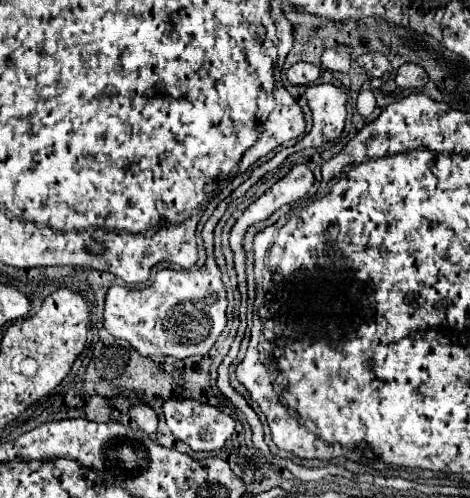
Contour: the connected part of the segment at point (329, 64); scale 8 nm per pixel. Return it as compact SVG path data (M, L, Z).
M334 47L322 53L322 69L352 75L352 59L348 47Z

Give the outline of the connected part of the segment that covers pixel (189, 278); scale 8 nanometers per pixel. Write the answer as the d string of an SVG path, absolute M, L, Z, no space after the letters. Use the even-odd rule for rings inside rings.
M212 239L204 241L206 247L206 263L198 271L186 271L186 269L158 269L156 279L146 289L130 289L114 285L106 293L104 303L104 329L118 337L128 341L142 357L154 357L154 355L168 355L174 359L186 359L190 355L208 355L216 339L220 337L224 325L226 325L226 291L220 279L220 271L216 267L214 255L212 255Z

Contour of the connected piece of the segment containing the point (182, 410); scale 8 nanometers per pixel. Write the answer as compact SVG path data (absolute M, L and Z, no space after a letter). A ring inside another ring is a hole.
M170 399L162 403L162 413L166 417L166 425L172 431L172 435L184 443L188 443L192 447L192 451L214 451L214 449L222 449L224 443L230 439L230 435L234 433L234 419L226 413L222 413L220 409L212 407L212 405L204 405L200 401L194 399Z

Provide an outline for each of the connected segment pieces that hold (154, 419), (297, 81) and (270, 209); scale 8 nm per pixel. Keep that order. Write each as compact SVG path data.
M136 401L136 405L132 405L132 409L130 409L130 415L132 415L132 419L138 423L138 427L144 433L154 433L156 431L156 427L158 427L158 415L146 403L138 403Z
M296 63L288 69L286 75L292 85L310 85L320 77L320 69L312 63Z
M296 165L286 177L282 177L278 183L274 183L260 199L256 199L240 217L238 217L238 221L234 223L234 227L232 227L232 231L230 231L230 235L228 235L228 241L230 241L230 249L232 249L232 255L234 255L234 271L236 271L236 277L238 277L238 291L240 291L240 295L242 295L242 301L246 301L246 277L244 277L244 251L242 251L242 237L244 237L244 231L250 227L250 225L254 225L254 223L258 223L260 219L268 219L276 209L280 209L282 205L288 205L288 203L292 203L292 201L298 201L298 199L302 199L308 191L310 191L310 187L312 187L312 183L314 183L314 175L312 175L312 171L306 167L306 165Z

